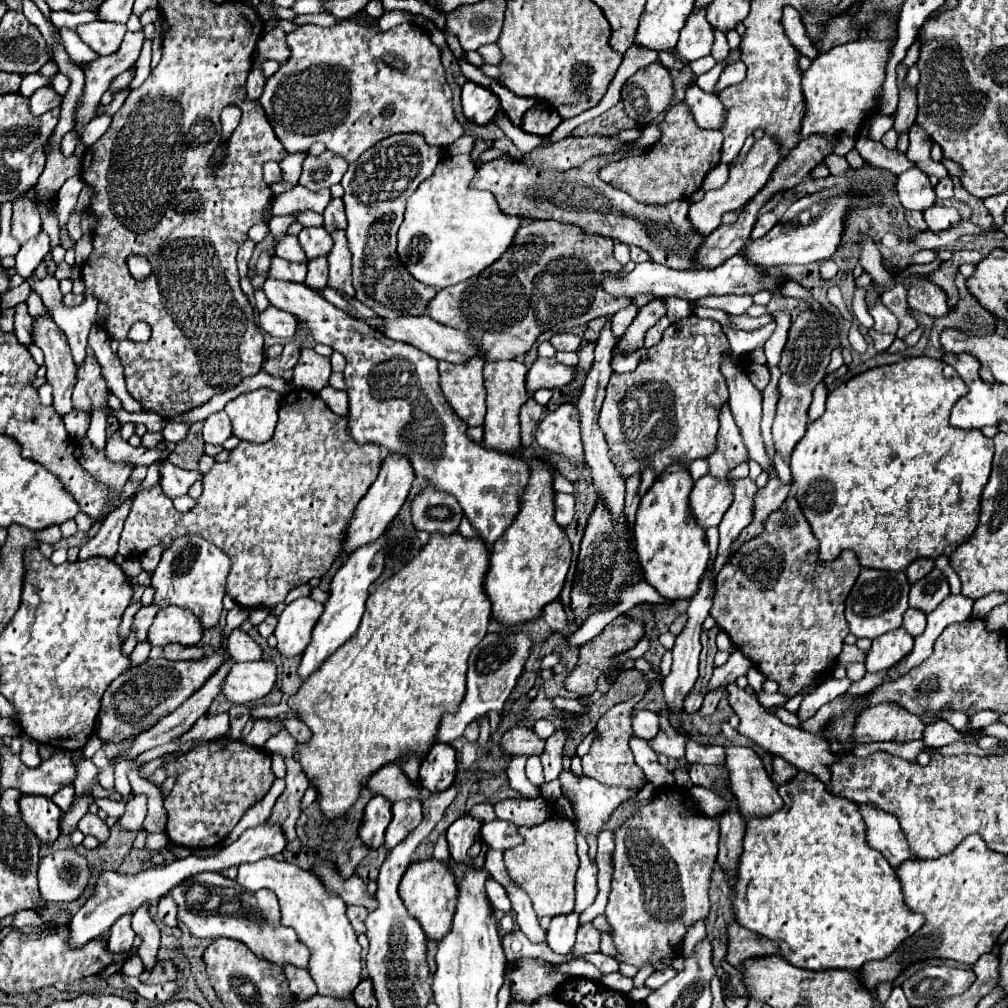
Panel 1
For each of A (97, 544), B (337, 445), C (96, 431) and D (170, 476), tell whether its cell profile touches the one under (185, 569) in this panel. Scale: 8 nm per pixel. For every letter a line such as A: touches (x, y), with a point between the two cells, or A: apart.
A: apart
B: touches (214, 545)
C: apart
D: apart

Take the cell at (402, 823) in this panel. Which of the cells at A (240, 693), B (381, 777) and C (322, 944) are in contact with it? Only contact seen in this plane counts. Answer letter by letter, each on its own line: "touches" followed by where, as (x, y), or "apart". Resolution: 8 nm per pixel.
A: apart
B: touches (406, 799)
C: apart

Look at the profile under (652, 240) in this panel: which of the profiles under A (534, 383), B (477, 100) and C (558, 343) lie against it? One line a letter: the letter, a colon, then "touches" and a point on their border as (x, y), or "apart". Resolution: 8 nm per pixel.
A: apart
B: apart
C: apart

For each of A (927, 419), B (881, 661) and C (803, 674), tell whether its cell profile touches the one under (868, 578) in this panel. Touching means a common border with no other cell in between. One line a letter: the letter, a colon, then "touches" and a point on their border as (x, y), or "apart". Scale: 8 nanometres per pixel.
A: touches (883, 569)
B: touches (886, 632)
C: touches (846, 598)

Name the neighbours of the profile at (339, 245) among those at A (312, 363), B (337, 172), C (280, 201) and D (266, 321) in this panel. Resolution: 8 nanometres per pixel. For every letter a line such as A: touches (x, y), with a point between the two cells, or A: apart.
A: apart
B: apart
C: apart
D: apart

